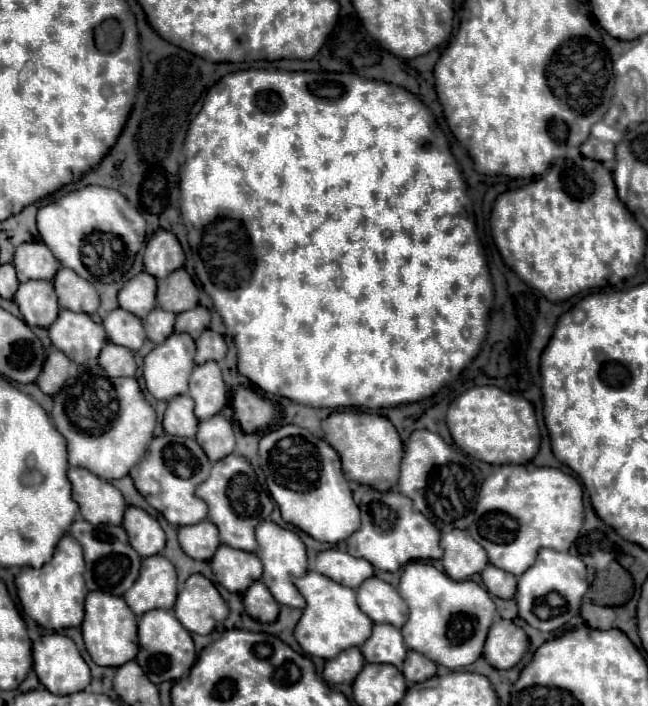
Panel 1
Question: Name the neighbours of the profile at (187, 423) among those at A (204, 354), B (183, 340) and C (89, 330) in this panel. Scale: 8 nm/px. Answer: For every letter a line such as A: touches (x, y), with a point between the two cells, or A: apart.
A: apart
B: touches (176, 395)
C: apart

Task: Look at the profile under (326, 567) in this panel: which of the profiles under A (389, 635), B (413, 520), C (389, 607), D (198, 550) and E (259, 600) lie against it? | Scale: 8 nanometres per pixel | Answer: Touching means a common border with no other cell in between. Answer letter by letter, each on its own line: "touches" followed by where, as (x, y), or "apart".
A: apart
B: touches (360, 557)
C: touches (364, 580)
D: apart
E: apart

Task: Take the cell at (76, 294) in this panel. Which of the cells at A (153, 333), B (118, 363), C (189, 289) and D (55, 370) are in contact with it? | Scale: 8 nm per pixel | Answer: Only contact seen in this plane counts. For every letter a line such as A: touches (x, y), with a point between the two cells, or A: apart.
A: apart
B: apart
C: apart
D: apart

